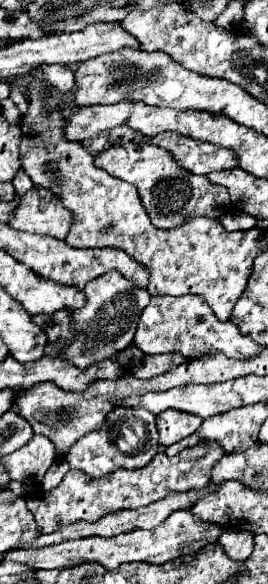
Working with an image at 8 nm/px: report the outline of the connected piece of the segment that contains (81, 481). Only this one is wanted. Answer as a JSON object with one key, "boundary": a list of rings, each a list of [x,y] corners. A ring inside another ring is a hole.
{"boundary":[[[199,445],[195,449],[183,451],[177,457],[167,457],[165,451],[159,451],[143,469],[117,469],[111,473],[111,477],[93,479],[87,477],[87,473],[81,473],[77,469],[71,469],[63,481],[51,489],[33,493],[27,497],[27,507],[35,517],[35,523],[41,533],[53,533],[63,525],[75,523],[75,521],[87,521],[95,523],[107,513],[123,511],[123,509],[139,509],[143,505],[149,505],[153,501],[159,501],[167,497],[173,491],[187,491],[187,489],[201,489],[209,485],[211,469],[213,465],[223,457],[223,449],[219,445]]]}

